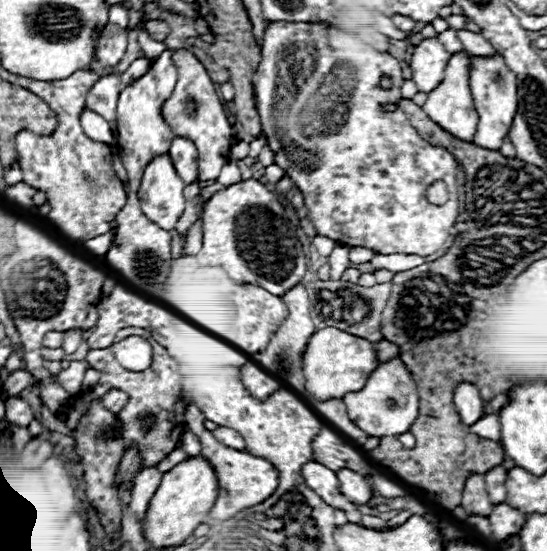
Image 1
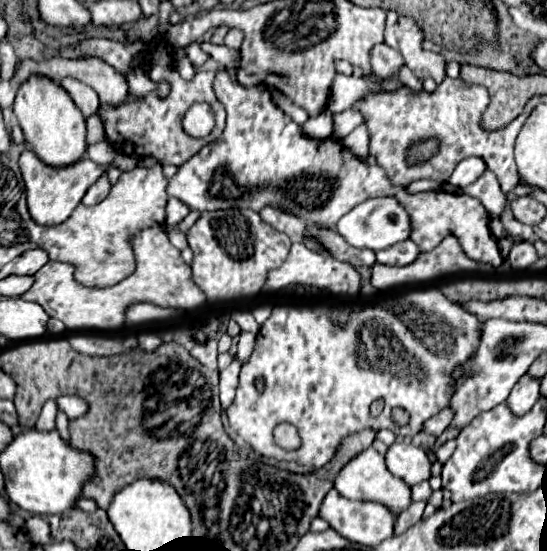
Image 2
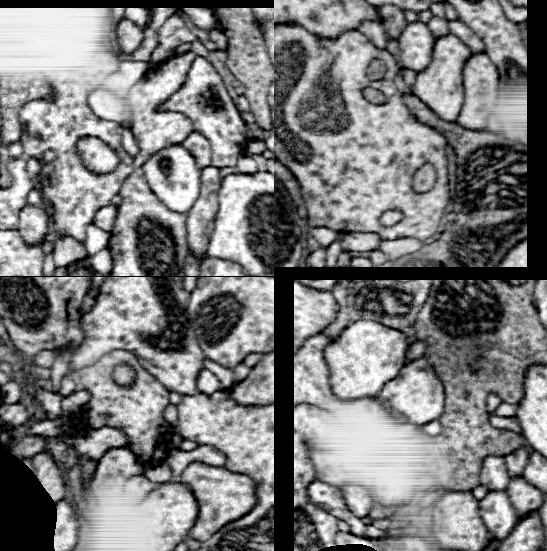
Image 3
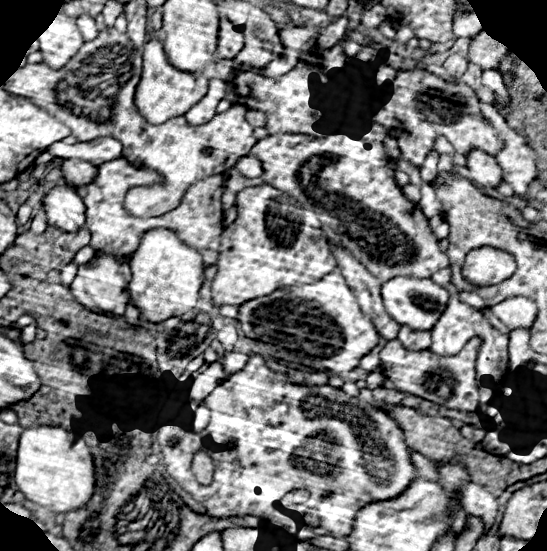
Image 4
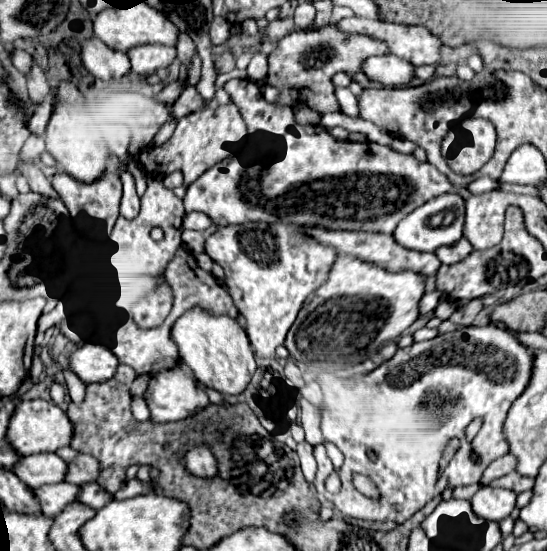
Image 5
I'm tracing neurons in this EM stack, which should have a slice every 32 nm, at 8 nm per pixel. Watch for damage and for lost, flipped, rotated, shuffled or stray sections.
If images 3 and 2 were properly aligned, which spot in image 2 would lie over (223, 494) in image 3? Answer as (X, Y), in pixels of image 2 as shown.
(56, 192)

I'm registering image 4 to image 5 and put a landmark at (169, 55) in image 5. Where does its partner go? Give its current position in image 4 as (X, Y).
(319, 5)

